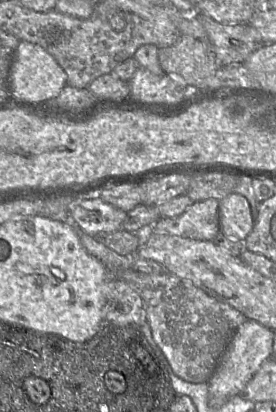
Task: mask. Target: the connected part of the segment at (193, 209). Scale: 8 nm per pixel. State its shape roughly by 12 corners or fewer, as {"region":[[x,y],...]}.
{"region":[[219,200],[194,202],[181,215],[160,218],[157,234],[213,241]]}

